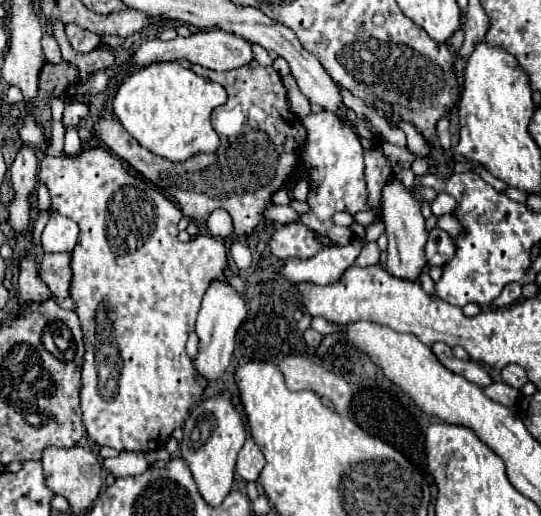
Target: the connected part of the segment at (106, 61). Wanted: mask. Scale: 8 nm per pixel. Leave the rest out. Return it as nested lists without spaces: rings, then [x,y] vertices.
[[[53,20],[51,24],[53,24],[53,34],[55,34],[55,38],[59,42],[59,48],[61,48],[63,60],[75,64],[81,74],[91,74],[91,72],[109,68],[115,62],[115,54],[113,54],[111,48],[95,48],[95,50],[91,50],[87,54],[81,54],[77,50],[73,50],[73,46],[69,44],[69,40],[65,36],[63,24],[59,20]]]

